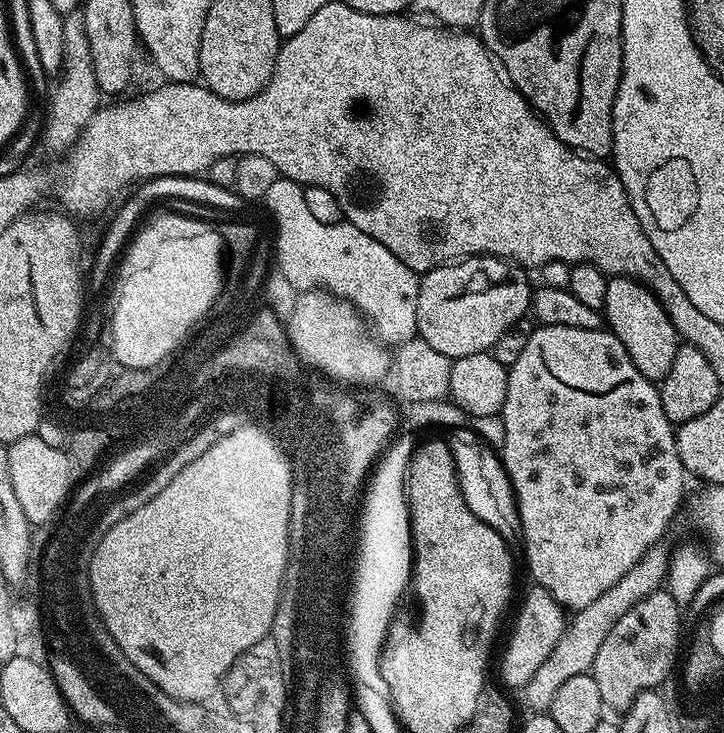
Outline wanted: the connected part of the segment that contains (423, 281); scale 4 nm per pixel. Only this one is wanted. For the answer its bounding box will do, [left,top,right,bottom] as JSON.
[416,256,534,361]

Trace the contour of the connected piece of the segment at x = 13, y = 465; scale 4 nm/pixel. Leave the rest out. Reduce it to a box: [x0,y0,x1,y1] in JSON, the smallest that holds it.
[8,434,74,524]

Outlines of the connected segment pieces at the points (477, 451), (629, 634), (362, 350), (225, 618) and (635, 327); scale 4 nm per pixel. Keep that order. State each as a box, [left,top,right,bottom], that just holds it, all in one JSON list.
[[448,427,521,543],[591,590,681,714],[265,274,392,386],[88,422,290,701],[602,276,678,382]]

